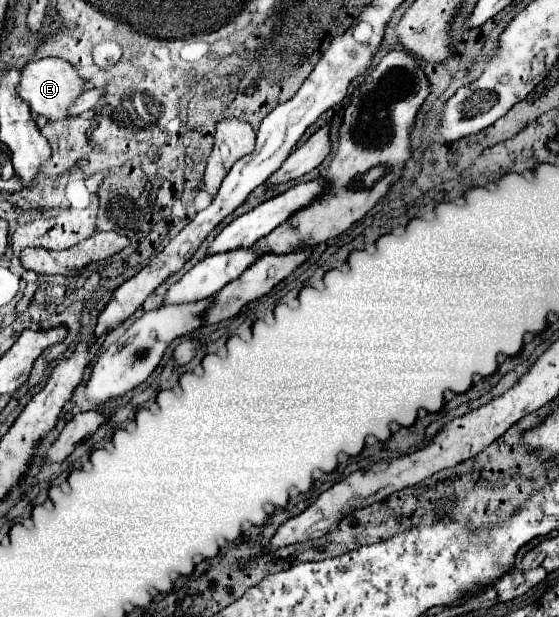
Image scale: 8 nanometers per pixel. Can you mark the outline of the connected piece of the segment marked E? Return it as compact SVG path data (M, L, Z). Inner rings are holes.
M45 57L45 59L37 59L27 63L21 69L21 81L17 85L17 95L29 103L31 113L33 115L43 115L51 121L57 119L65 119L67 117L67 107L81 95L83 91L83 79L79 77L77 69L73 65L69 65L63 59L53 59L53 57Z

